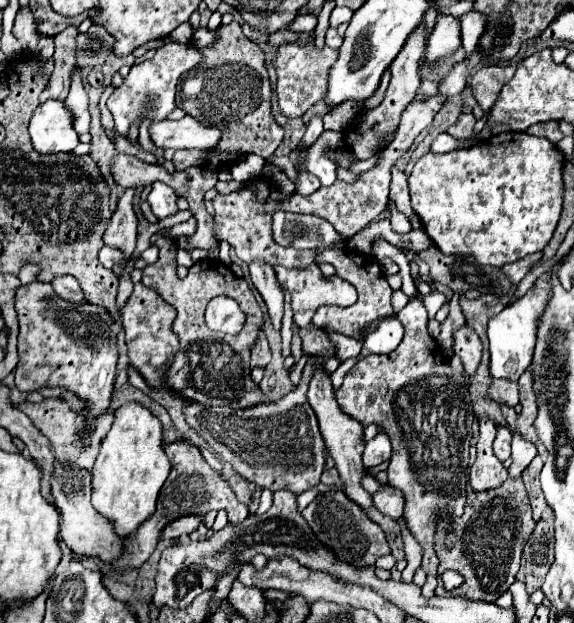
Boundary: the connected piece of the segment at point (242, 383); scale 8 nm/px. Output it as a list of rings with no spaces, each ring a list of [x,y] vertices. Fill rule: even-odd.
[[[166,244],[160,248],[160,260],[142,270],[142,284],[156,290],[168,304],[178,312],[174,320],[174,332],[180,336],[180,352],[168,370],[168,384],[180,390],[186,398],[192,398],[204,406],[224,406],[224,404],[262,404],[264,394],[260,386],[250,378],[250,348],[258,330],[262,326],[262,310],[248,288],[244,278],[236,278],[226,264],[220,260],[200,260],[196,262],[184,280],[176,276],[176,246]],[[214,296],[230,296],[240,306],[246,306],[246,324],[236,336],[212,332],[204,322],[206,304]]]

